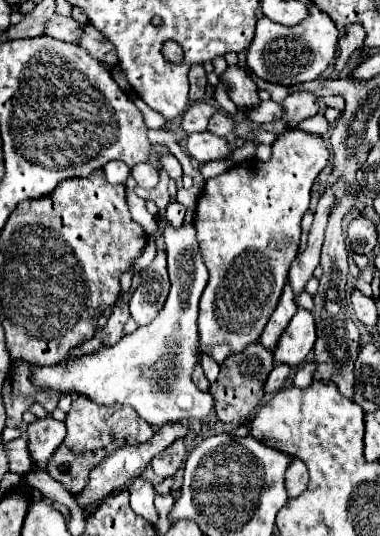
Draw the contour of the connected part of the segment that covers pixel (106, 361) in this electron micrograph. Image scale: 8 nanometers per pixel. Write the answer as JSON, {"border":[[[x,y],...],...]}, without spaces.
{"border":[[[192,223],[180,229],[166,225],[164,239],[172,287],[158,317],[150,325],[124,335],[116,345],[102,347],[94,353],[82,357],[70,355],[62,363],[50,367],[28,363],[34,387],[52,389],[60,395],[84,395],[98,405],[128,405],[154,429],[168,421],[202,419],[210,413],[214,407],[210,393],[200,391],[192,383],[192,371],[200,359],[196,319],[198,301],[208,277],[206,265],[198,253],[196,229]]]}

